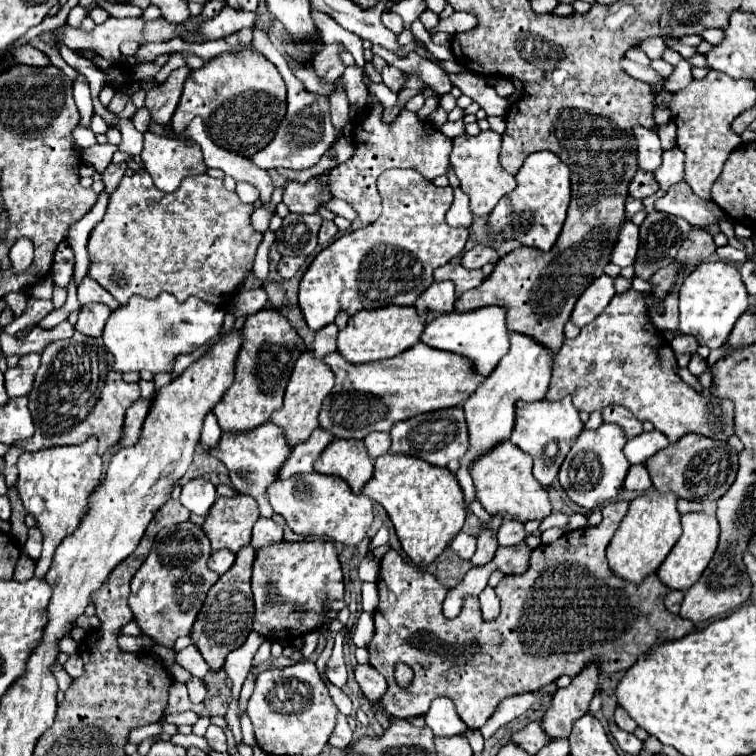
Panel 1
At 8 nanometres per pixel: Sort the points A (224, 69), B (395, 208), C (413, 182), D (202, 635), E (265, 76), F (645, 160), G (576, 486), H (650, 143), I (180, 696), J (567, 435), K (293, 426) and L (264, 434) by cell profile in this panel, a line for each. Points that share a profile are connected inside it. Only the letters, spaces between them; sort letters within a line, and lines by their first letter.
A E
B C
D
F H
G
I
J
K
L

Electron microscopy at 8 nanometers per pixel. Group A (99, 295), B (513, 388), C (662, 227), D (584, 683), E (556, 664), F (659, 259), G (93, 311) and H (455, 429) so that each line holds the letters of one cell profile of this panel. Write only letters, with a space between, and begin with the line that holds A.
A
B
C F
D
E
G
H

